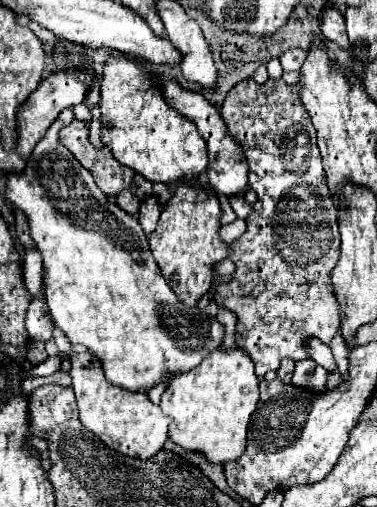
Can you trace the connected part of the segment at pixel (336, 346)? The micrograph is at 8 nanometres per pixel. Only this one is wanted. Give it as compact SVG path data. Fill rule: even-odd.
M341 330L335 334L335 340L331 340L331 352L333 352L333 356L335 356L335 362L337 362L337 368L339 368L339 372L341 372L341 376L343 378L347 378L347 368L349 368L349 350L347 350L347 346L345 346L345 340L341 338L343 334L341 334Z

